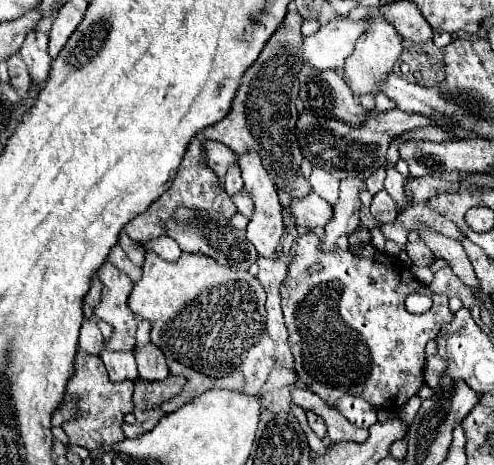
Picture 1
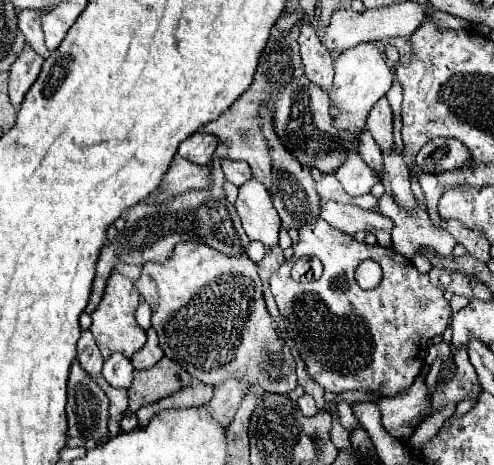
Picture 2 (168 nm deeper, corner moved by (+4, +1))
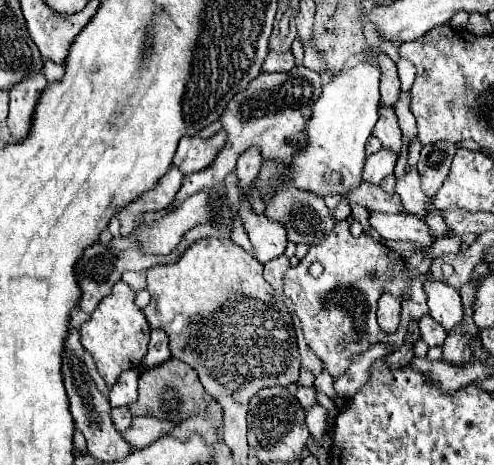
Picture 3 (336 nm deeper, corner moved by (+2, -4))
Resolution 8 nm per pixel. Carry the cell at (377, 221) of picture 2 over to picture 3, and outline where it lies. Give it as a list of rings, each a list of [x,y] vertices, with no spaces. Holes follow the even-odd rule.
[[[369,214],[369,224],[377,230],[385,240],[415,240],[423,248],[431,244],[429,228],[423,220],[407,216],[407,214]]]

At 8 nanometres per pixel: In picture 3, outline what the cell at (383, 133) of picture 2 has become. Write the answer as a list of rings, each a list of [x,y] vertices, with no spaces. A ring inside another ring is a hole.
[[[385,54],[379,56],[379,66],[383,70],[383,76],[381,76],[381,106],[389,106],[391,108],[399,100],[397,66]]]

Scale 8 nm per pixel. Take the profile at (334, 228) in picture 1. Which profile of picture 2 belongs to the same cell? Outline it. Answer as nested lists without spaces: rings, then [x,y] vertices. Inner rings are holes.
[[[357,153],[347,157],[347,161],[337,169],[337,179],[341,181],[343,189],[349,195],[365,195],[371,191],[375,183],[379,183],[379,177],[373,167],[369,167]]]

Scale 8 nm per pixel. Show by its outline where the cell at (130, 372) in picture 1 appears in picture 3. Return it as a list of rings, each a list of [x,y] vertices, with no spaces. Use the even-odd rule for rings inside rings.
[[[135,368],[119,374],[115,386],[111,386],[111,392],[109,392],[109,402],[113,408],[127,406],[137,400],[137,378],[139,378],[139,372]]]

